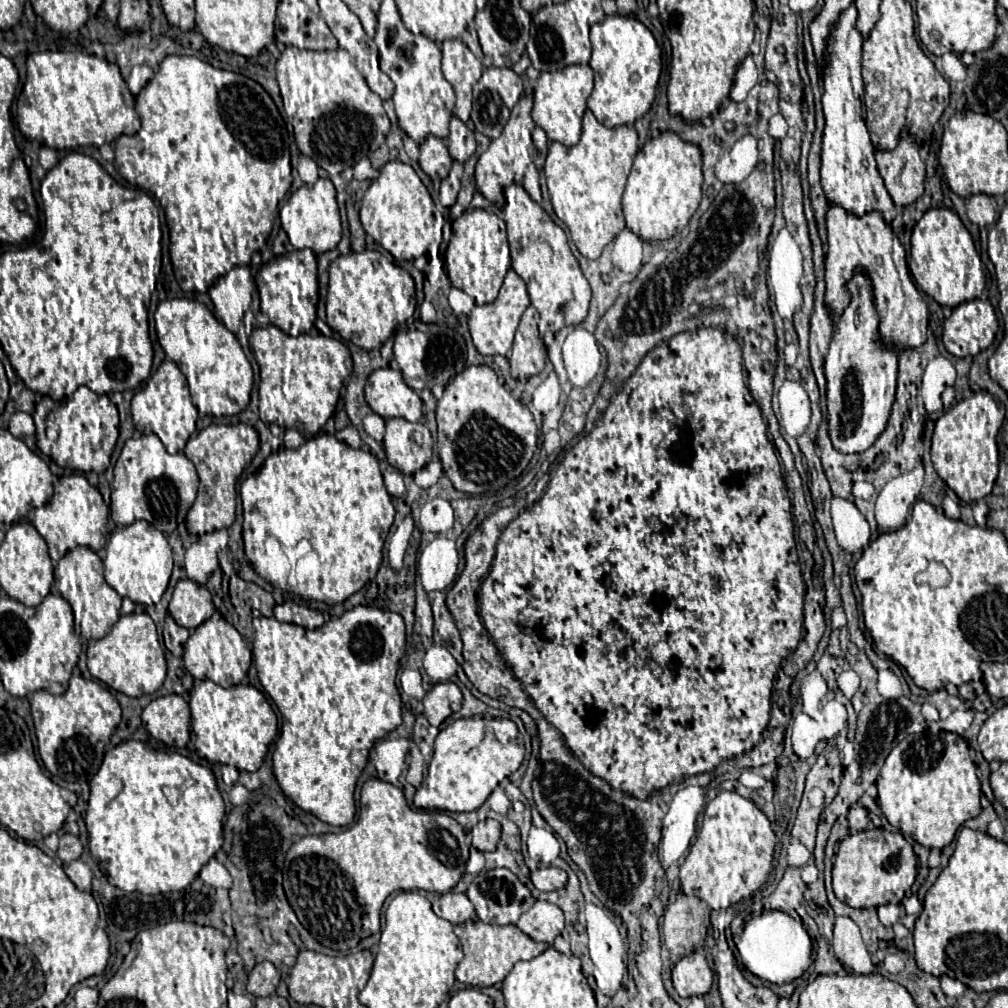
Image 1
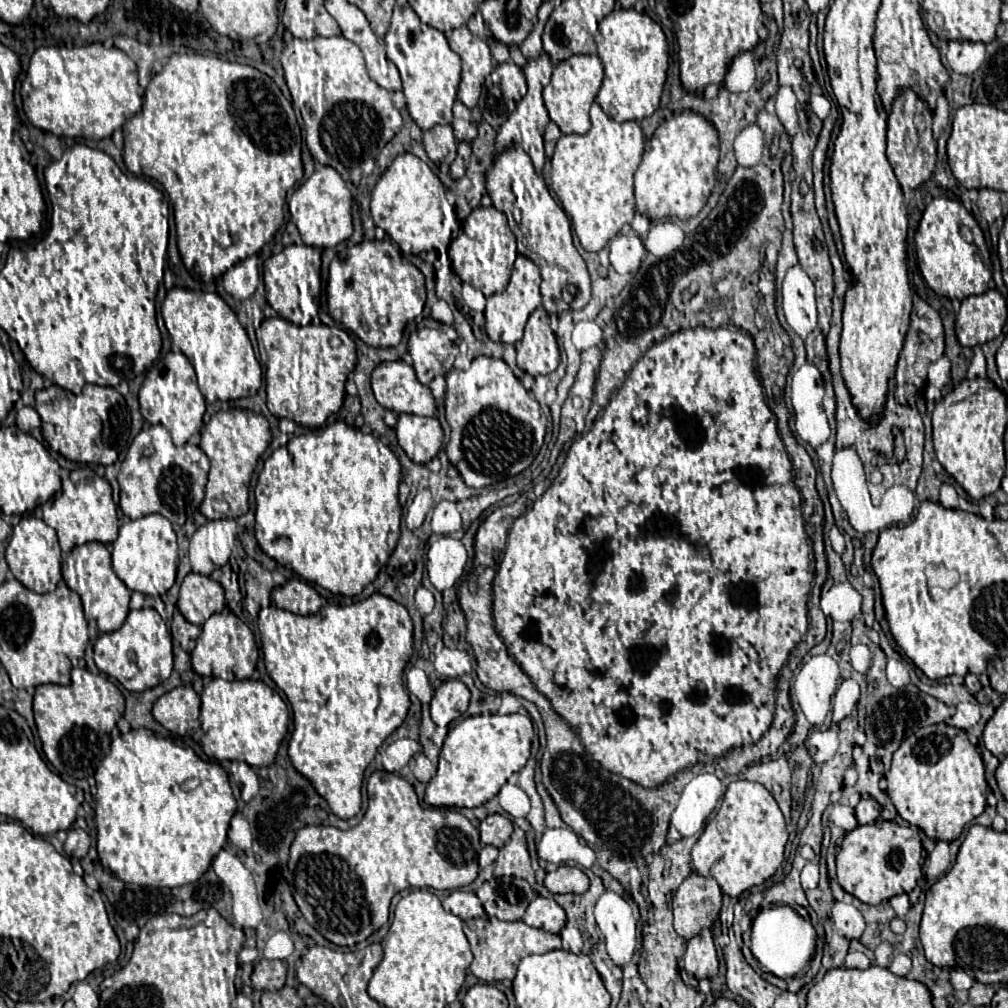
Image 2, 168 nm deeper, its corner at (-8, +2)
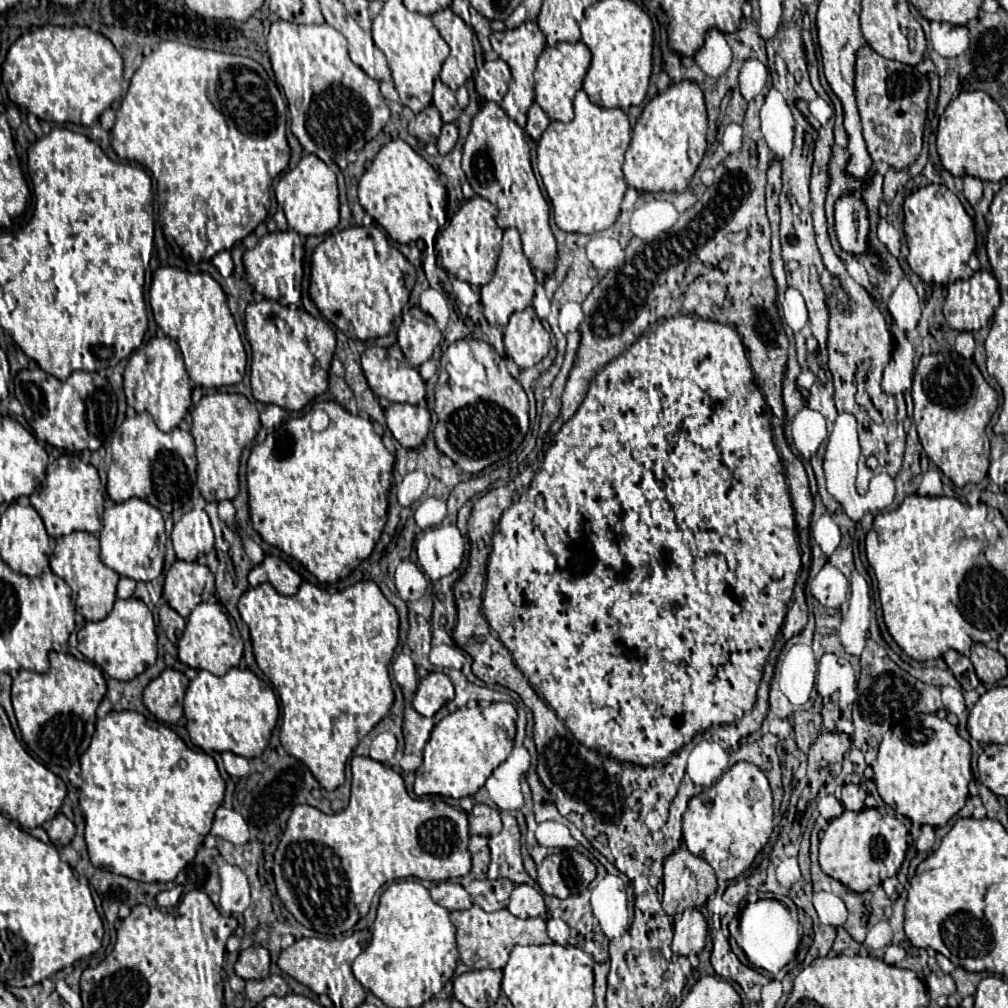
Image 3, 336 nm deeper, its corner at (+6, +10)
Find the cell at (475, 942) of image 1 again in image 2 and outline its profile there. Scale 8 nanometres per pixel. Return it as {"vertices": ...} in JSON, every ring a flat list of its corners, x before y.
{"vertices":[[480,916,480,918,472,918,472,920,464,922,464,934,466,934,466,938,472,946,472,954,474,954,470,970,478,980,488,982,488,984,500,982,500,980,512,980,516,976,518,962,524,956,544,954,544,952,562,948,562,942,560,942,558,934,550,934,546,930,532,928,532,926,524,924,522,920,502,922,498,918]]}

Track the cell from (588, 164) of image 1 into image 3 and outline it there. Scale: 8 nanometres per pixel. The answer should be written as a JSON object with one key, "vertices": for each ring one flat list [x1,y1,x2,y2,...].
{"vertices":[[584,90,576,92,574,108,576,108,576,116,572,122,564,124,554,120,544,130,542,138,537,143,537,166,552,204,556,226,564,232,592,234,610,228,620,216,620,202,628,188,622,174,622,164,624,164,624,152,630,144,630,122,627,114,620,108,606,110,592,104]]}

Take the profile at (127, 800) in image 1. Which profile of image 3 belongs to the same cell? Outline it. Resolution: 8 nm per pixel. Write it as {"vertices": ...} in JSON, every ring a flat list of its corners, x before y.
{"vertices":[[124,710,124,712,108,712,106,718,96,722,96,732,92,736,92,742,88,746,88,750,80,756,80,766,82,766,82,788,80,788,80,808,84,812,84,820,86,820,86,844,88,844,88,854,90,854,90,862,96,868,104,868,108,872,114,874,122,874,128,878,134,878,138,882,172,882,176,878,176,874,196,856,196,850,202,846,206,834,210,832,212,820,214,820,214,812,216,808,222,804,224,798,224,780,216,768,216,762,212,756,204,754,204,752,196,752,192,748,188,748,182,738,178,738,178,734,162,724,158,724,156,728,146,724,146,718,134,710]]}

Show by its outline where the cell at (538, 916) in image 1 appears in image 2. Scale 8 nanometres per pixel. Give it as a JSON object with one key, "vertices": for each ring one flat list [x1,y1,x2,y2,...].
{"vertices":[[538,896,536,900,530,902,526,914,522,916,522,922,526,922,528,926,534,926,534,928,552,932,552,934,560,934,560,930,566,926,566,914,556,904,554,898]]}

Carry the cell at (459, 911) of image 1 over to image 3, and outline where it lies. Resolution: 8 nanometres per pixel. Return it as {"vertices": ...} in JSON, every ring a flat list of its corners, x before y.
{"vertices":[[440,882,430,890,432,898,436,904,448,908,450,912,454,910,466,910,472,906,470,894,456,882]]}

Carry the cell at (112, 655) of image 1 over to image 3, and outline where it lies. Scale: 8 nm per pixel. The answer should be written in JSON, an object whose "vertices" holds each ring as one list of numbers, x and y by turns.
{"vertices":[[140,598,116,600,114,610,98,622,86,622,78,632,78,650,116,680,132,680,156,662,156,624]]}

